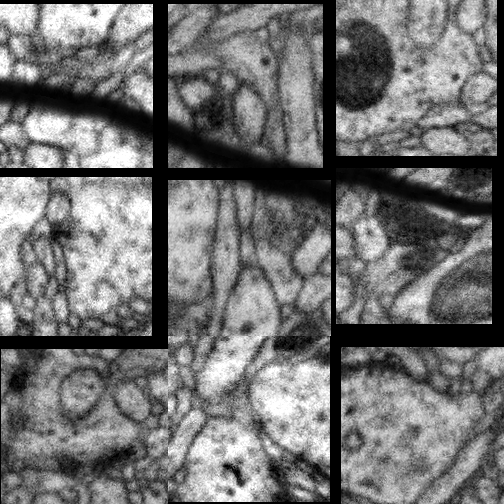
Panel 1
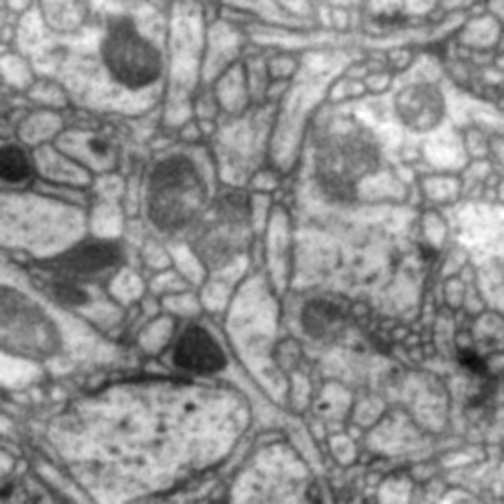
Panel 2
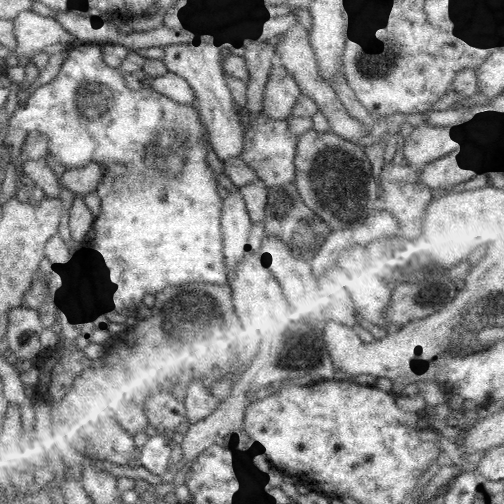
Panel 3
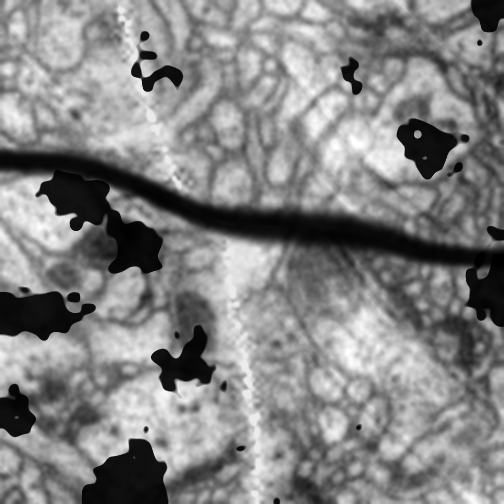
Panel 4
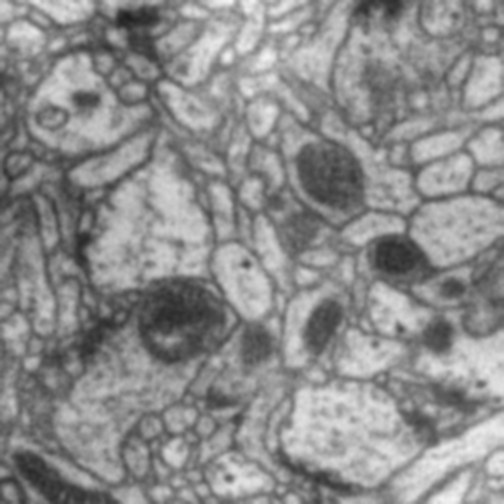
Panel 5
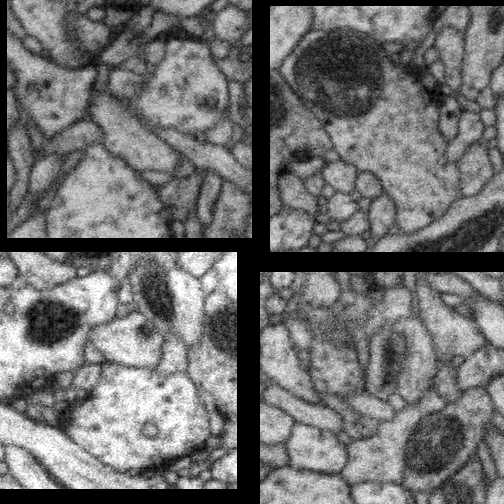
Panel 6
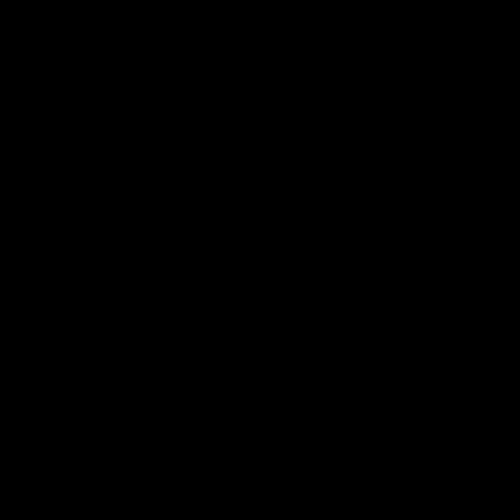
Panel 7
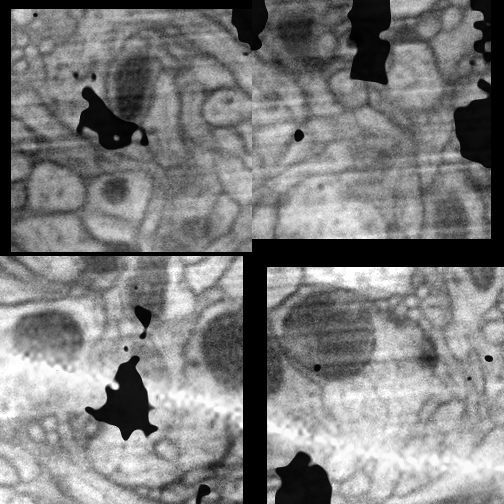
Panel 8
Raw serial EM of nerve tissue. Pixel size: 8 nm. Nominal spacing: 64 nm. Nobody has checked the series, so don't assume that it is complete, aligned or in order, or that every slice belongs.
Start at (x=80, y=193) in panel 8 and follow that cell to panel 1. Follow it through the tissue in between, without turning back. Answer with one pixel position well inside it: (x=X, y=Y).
(x=429, y=177)

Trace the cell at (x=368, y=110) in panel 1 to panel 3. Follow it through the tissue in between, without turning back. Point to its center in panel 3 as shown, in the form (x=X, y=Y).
(x=394, y=63)

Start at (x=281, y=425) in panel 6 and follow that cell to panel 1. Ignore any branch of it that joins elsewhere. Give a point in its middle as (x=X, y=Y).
(x=442, y=141)

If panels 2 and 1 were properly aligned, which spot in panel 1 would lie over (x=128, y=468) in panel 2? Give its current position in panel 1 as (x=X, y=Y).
(x=382, y=465)

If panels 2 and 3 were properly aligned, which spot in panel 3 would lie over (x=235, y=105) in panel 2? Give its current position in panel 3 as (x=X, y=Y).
(x=277, y=101)

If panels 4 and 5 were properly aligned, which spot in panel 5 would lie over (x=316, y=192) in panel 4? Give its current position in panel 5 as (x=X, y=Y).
(x=177, y=158)

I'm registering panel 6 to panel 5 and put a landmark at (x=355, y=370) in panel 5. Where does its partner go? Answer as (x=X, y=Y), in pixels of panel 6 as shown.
(x=132, y=355)

